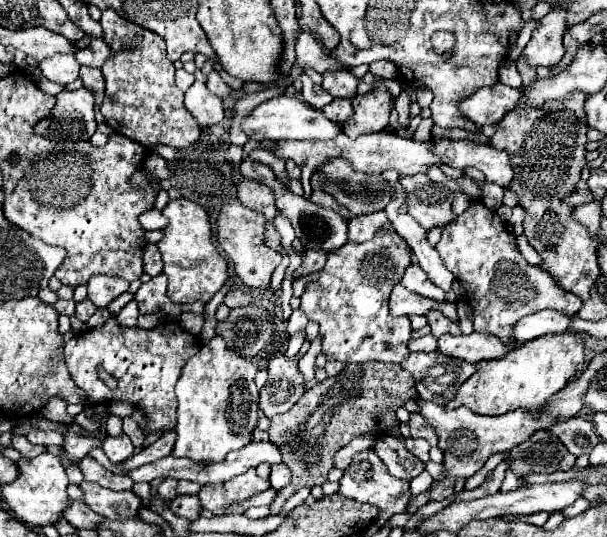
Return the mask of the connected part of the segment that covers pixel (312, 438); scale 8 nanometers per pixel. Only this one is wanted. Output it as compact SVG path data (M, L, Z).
M347 364L339 376L317 382L313 388L305 390L301 400L289 412L273 416L269 426L269 440L281 446L283 462L293 470L293 478L289 486L277 490L275 500L269 504L271 516L279 514L287 498L291 498L299 488L323 484L327 472L333 468L335 452L349 444L355 436L365 432L373 432L375 436L391 434L391 428L399 424L395 418L397 408L401 408L405 400L415 398L415 394L417 390L413 376L403 370L401 364Z

